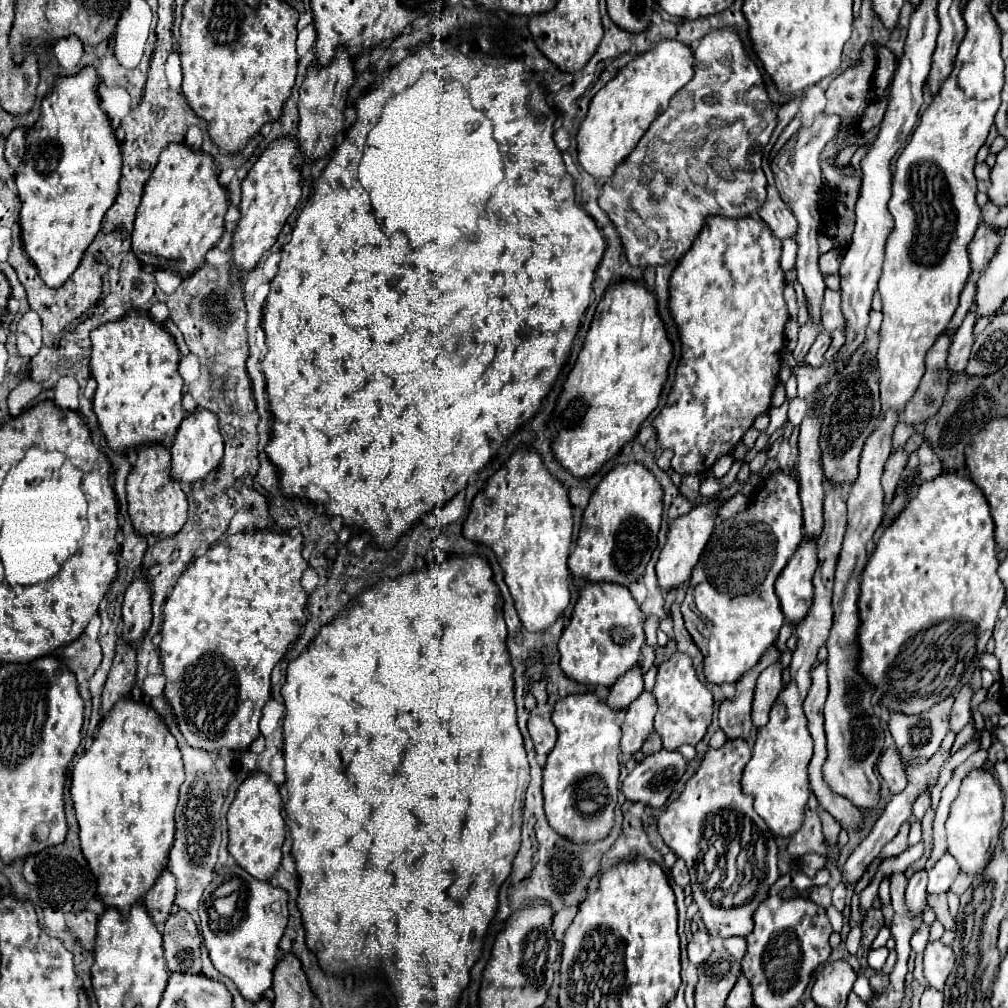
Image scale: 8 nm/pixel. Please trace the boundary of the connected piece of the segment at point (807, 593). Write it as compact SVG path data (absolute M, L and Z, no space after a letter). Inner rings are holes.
M803 542L799 552L787 562L787 568L775 580L775 592L787 622L797 626L813 604L813 574L817 570L817 546Z

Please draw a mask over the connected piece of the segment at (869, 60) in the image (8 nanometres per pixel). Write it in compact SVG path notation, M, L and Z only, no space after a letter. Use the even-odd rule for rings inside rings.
M867 44L861 50L861 60L851 66L849 70L841 72L835 80L831 80L829 88L825 90L827 106L825 114L837 114L841 120L863 116L867 106L867 94L873 86L873 74L877 66L877 46Z

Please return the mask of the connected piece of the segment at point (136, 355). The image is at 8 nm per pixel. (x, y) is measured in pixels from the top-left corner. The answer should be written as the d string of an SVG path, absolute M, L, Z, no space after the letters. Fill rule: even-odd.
M129 310L123 318L113 324L103 324L91 332L91 376L97 380L97 390L93 396L93 412L97 414L99 426L107 436L107 442L113 450L125 452L127 448L139 448L143 444L161 442L169 446L181 424L183 416L187 416L181 396L183 396L183 380L177 372L179 364L179 348L175 338L161 326L155 324L147 312Z

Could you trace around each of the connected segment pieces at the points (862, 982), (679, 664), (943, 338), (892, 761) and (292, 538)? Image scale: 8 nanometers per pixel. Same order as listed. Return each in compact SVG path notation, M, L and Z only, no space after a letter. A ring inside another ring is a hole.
M857 976L857 982L855 982L855 986L853 986L853 992L865 1002L865 1004L871 1004L871 1000L873 1000L873 990L869 988L869 980L867 980L867 976Z
M675 652L669 660L659 664L653 696L657 698L657 706L659 706L655 716L655 732L661 736L665 750L675 752L683 744L695 746L697 742L703 740L711 724L713 694L699 682L691 656L683 652Z
M943 332L937 342L933 344L931 352L927 352L927 370L921 378L921 384L915 392L915 396L907 402L901 418L909 426L923 424L929 416L933 416L945 398L947 384L949 384L949 370L947 370L947 354L951 348L951 336Z
M889 748L889 750L881 756L879 774L881 774L883 780L889 784L889 788L891 788L893 794L899 794L899 792L905 788L907 778L905 778L905 770L903 770L901 758L897 756L895 748Z
M253 530L253 532L239 532L239 534L233 534L233 536L227 536L225 542L213 544L203 556L195 558L187 566L187 570L181 574L181 578L177 580L175 588L171 590L169 598L165 600L163 626L161 626L163 640L161 640L159 648L161 648L161 654L163 654L163 674L165 674L165 680L167 680L165 698L173 706L179 730L191 746L203 748L203 750L209 750L209 752L219 752L221 748L237 750L237 748L249 748L249 744L259 736L259 720L263 716L263 706L271 698L271 672L273 672L275 664L283 658L287 646L299 636L301 628L305 626L305 622L309 618L307 612L305 612L307 592L301 586L301 576L307 568L309 568L309 564L303 558L303 536L299 532L291 534L291 532L273 532L273 530Z

